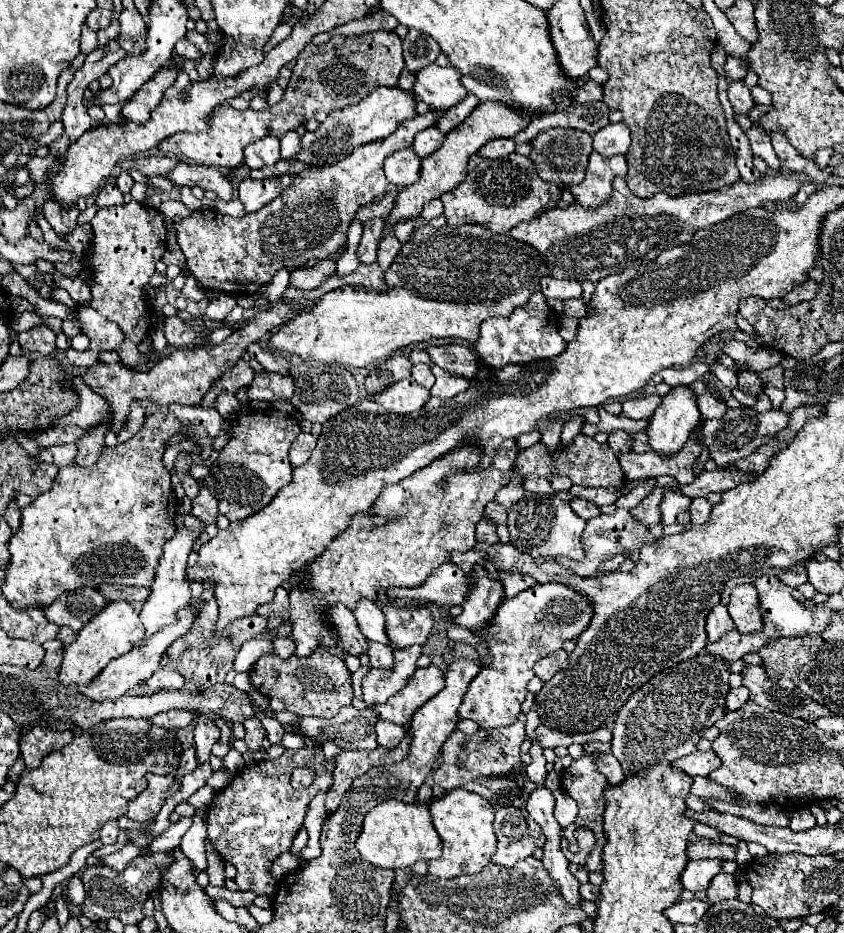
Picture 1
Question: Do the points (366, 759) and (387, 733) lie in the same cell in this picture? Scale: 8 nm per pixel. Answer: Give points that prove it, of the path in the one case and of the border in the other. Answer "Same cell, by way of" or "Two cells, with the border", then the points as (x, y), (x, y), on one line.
Two cells, with the border (379, 746), (382, 746), (383, 748), (396, 748), (399, 745), (399, 742), (403, 741), (404, 737), (406, 736), (405, 727)

